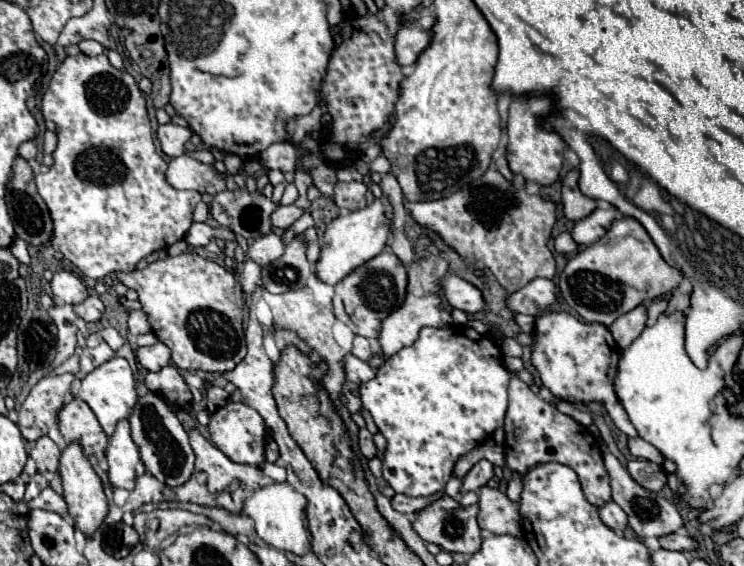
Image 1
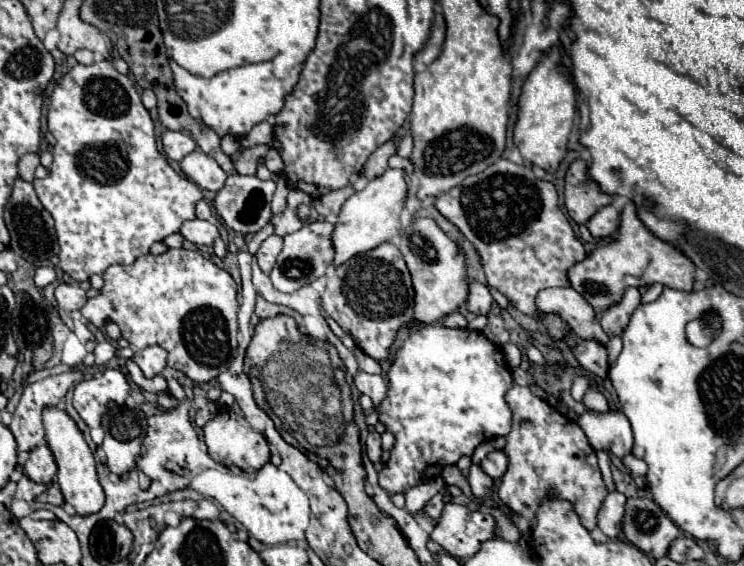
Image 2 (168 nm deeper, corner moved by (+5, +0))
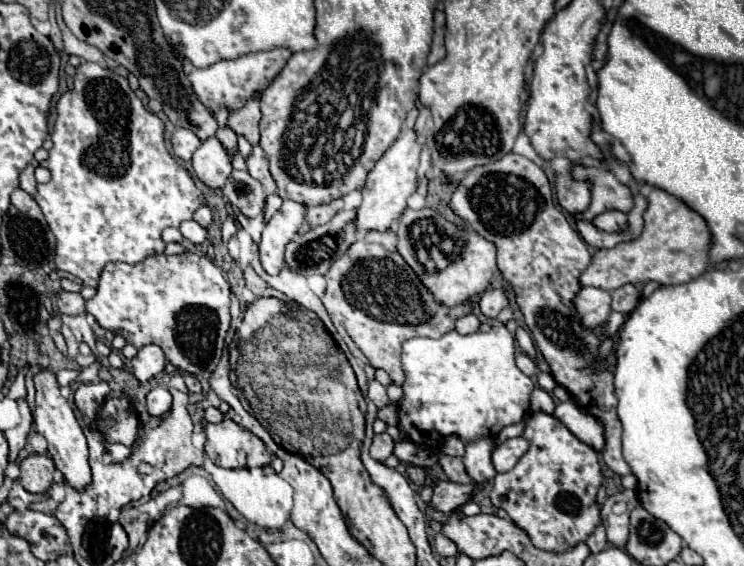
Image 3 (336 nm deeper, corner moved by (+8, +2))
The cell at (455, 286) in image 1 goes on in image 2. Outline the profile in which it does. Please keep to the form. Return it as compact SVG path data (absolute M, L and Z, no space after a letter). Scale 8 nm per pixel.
M469 278L467 282L469 282L469 296L465 300L467 310L473 314L487 314L491 308L491 302L493 302L489 288L483 286L481 282L473 280L473 278Z

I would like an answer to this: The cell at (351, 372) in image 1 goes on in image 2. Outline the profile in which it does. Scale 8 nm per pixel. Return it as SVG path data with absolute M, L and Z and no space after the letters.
M359 370L353 378L355 386L359 392L371 396L373 400L373 406L377 406L383 398L385 398L385 392L387 392L387 384L385 384L385 378L379 376L379 374L367 374L363 370Z

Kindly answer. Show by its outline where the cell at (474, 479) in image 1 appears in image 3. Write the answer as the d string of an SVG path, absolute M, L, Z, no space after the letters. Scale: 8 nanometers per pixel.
M518 436L518 438L498 444L492 454L492 462L494 462L496 470L498 472L512 470L516 466L516 462L528 452L528 446L530 446L530 442L524 436Z

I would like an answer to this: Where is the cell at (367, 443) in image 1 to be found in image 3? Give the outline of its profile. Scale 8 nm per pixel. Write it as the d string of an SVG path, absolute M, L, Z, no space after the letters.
M376 434L374 436L372 448L370 448L370 456L374 460L384 462L392 454L392 450L394 450L394 442L392 442L392 438L388 434Z

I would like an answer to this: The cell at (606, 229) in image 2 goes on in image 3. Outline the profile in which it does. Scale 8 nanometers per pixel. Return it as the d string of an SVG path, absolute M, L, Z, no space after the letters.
M608 210L608 212L600 214L600 216L596 216L592 222L594 222L600 230L604 230L604 232L620 232L622 228L626 228L628 216L626 216L624 212Z

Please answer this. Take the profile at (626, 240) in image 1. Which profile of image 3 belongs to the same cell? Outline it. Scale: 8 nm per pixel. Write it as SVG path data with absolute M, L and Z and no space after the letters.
M654 188L648 196L648 210L644 214L644 232L632 242L620 242L610 250L598 250L590 266L580 276L582 286L596 286L602 290L616 290L624 284L658 282L662 286L684 284L698 278L708 268L708 252L712 248L712 234L706 220L686 206L680 198L666 190Z

